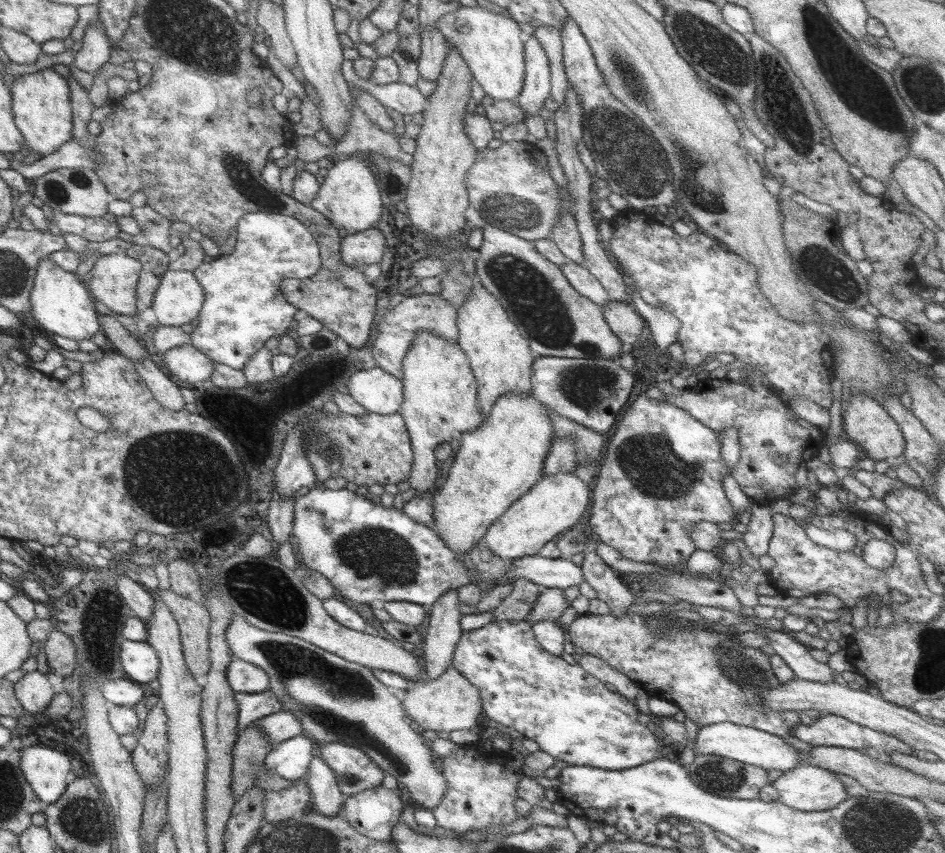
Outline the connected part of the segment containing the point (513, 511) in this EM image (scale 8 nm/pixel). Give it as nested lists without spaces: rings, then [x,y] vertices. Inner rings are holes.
[[[574,471],[543,476],[530,490],[510,505],[484,533],[483,542],[492,555],[502,560],[516,561],[538,551],[564,531],[578,525],[578,520],[590,502],[588,482],[578,478]]]

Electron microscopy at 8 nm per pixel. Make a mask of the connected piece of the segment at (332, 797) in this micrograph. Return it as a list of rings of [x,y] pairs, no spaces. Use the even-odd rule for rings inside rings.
[[[314,757],[306,771],[306,784],[312,796],[312,811],[324,816],[339,816],[347,795],[340,792],[334,771],[322,757]]]

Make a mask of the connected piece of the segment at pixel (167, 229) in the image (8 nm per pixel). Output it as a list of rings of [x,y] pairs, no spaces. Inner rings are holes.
[[[148,205],[144,207],[132,207],[131,216],[136,220],[141,234],[139,239],[142,243],[157,248],[170,256],[174,256],[174,250],[170,246],[169,237],[173,234],[171,222],[164,216],[155,212]]]

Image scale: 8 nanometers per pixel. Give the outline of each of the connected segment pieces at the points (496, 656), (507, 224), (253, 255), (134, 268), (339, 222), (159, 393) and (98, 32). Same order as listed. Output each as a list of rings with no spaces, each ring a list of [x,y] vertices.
[[[525,621],[492,622],[483,628],[462,632],[454,648],[451,668],[462,672],[462,676],[478,688],[486,717],[516,730],[528,740],[534,740],[540,751],[570,766],[622,770],[662,757],[663,743],[656,729],[638,721],[639,712],[634,702],[610,692],[602,681],[588,674],[580,665],[569,664],[562,657],[543,650],[535,640],[531,625]]]
[[[508,142],[498,146],[496,150],[486,148],[477,152],[476,161],[465,178],[469,204],[480,213],[480,217],[492,227],[500,228],[519,238],[534,242],[549,239],[549,235],[561,218],[562,199],[560,187],[550,176],[548,160],[536,144]]]
[[[249,212],[243,215],[237,225],[234,251],[214,258],[211,262],[203,262],[192,271],[202,286],[205,297],[197,318],[198,326],[190,333],[190,344],[206,353],[213,363],[242,370],[252,355],[264,347],[267,340],[274,336],[282,336],[289,330],[294,314],[298,310],[282,294],[281,281],[294,278],[304,280],[314,276],[320,269],[319,244],[304,224],[293,217],[276,212]]]
[[[114,253],[101,256],[90,270],[92,280],[88,282],[88,290],[94,300],[102,302],[106,308],[122,316],[137,316],[136,284],[141,271],[138,260],[130,258],[126,253]]]
[[[361,156],[341,158],[328,170],[320,189],[309,204],[315,212],[322,214],[336,229],[344,228],[350,233],[358,233],[378,224],[382,212],[380,188],[374,172],[370,171],[369,161]]]
[[[155,359],[139,360],[134,364],[136,372],[142,376],[146,386],[151,390],[152,396],[166,409],[172,411],[181,411],[185,408],[186,402],[182,398],[180,386],[178,386],[172,377],[164,374]]]
[[[96,14],[96,18],[92,18],[88,28],[84,30],[82,49],[74,53],[73,64],[78,70],[94,75],[98,68],[109,60],[113,50],[114,47],[110,46],[106,36],[106,28]]]

